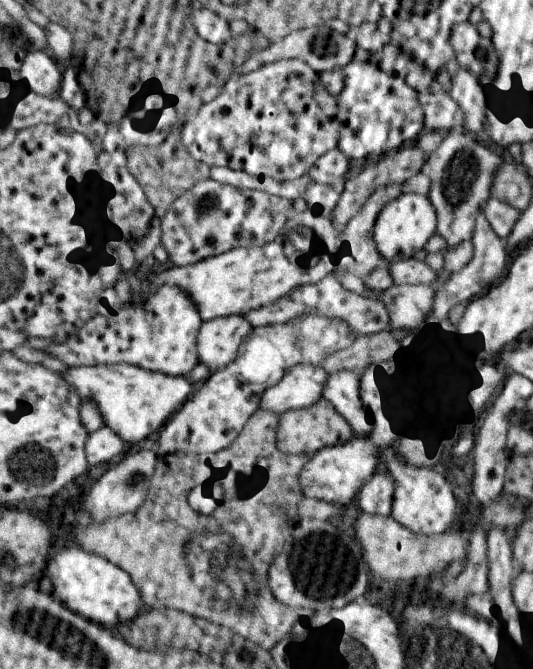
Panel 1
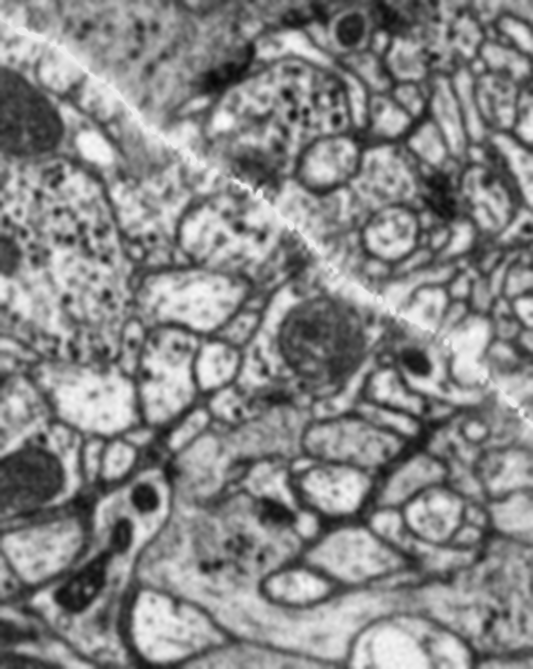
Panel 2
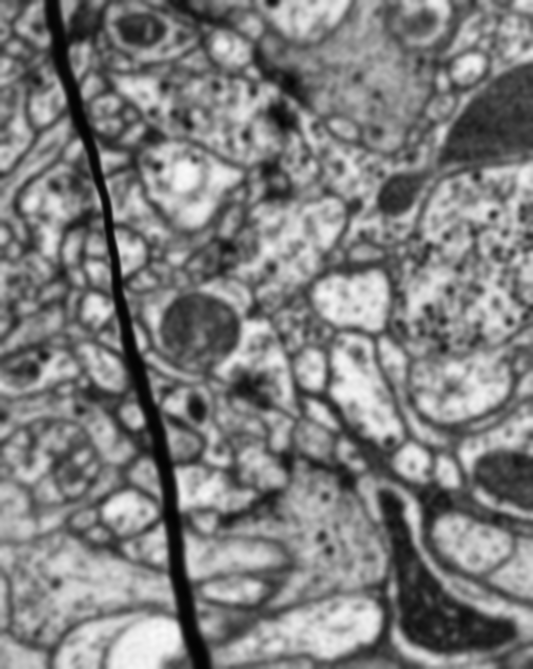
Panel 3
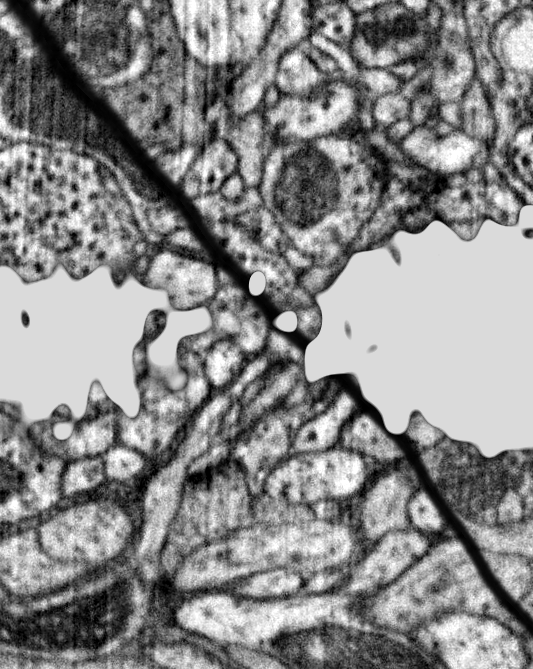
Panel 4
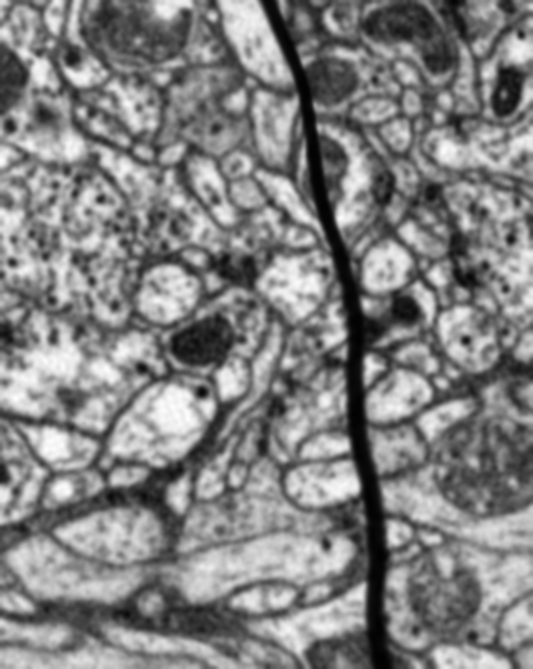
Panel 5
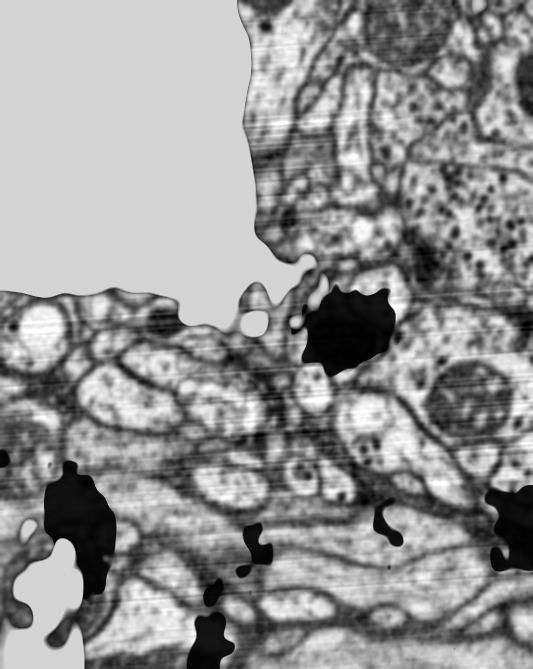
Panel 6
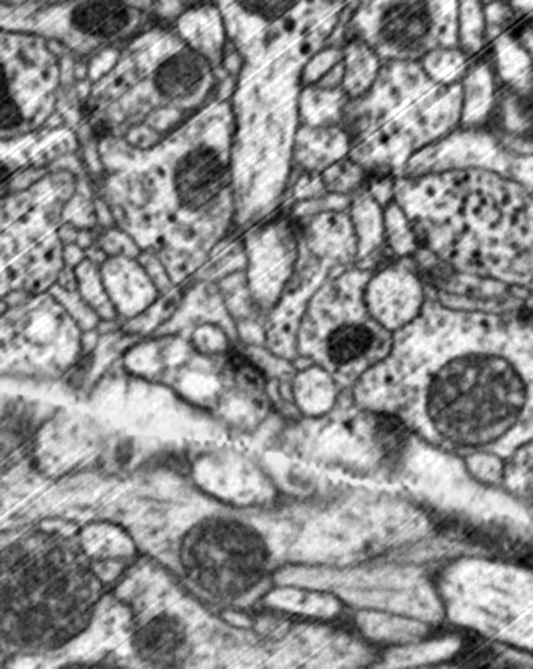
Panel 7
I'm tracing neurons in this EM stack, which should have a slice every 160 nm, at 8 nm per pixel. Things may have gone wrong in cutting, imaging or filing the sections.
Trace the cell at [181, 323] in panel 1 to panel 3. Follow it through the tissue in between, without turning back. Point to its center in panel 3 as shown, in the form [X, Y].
[356, 391]

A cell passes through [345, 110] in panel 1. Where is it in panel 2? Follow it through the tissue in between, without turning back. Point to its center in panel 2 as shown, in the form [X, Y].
[390, 121]

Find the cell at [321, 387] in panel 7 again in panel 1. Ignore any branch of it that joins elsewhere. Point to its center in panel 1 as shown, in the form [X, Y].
[219, 341]

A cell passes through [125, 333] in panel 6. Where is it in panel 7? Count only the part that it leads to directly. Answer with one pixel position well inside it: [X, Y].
[167, 300]

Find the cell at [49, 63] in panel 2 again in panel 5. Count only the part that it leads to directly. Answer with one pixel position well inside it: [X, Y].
[84, 71]

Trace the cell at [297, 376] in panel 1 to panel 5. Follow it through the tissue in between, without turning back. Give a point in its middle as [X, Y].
[440, 417]

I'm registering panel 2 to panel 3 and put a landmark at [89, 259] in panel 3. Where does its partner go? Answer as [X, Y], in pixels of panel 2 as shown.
[446, 255]

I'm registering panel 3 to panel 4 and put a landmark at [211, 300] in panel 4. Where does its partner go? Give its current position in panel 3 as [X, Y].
[326, 317]

